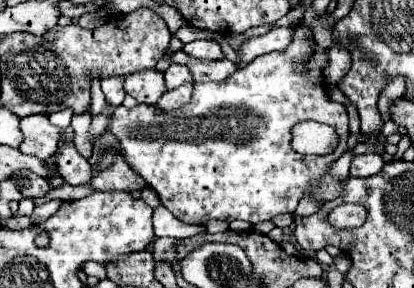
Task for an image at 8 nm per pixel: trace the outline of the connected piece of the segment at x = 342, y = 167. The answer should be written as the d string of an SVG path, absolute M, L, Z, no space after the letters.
M349 149L349 151L345 151L345 153L341 155L341 159L331 167L331 175L337 177L339 181L345 181L345 179L349 177L349 163L351 163L351 159L353 159L353 151Z

